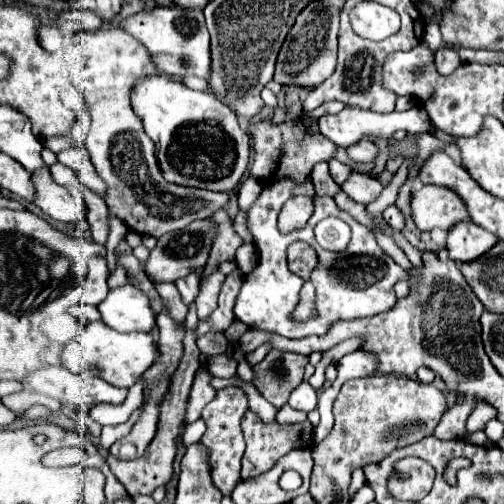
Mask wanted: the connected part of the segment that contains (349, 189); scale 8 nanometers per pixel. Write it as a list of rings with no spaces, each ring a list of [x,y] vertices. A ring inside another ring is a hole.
[[[352,171],[352,175],[342,185],[342,191],[350,199],[368,205],[382,193],[382,183],[378,179],[372,179],[368,175],[360,173],[360,171]]]

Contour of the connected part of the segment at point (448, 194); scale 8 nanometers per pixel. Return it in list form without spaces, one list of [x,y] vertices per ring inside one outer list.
[[[422,185],[412,193],[412,213],[418,229],[450,231],[460,221],[470,221],[464,201],[448,187]]]

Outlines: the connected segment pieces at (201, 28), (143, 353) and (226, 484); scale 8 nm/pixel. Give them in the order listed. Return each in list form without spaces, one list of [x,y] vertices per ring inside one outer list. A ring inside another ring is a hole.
[[[156,7],[152,11],[140,11],[130,15],[120,25],[128,29],[138,41],[144,41],[148,51],[156,57],[156,67],[170,75],[196,75],[210,79],[210,35],[206,29],[202,9],[178,9]]]
[[[102,321],[88,323],[74,341],[70,341],[62,351],[62,365],[72,373],[80,373],[84,365],[98,365],[102,369],[102,377],[114,387],[132,387],[138,379],[142,379],[144,371],[154,365],[160,357],[160,349],[150,333],[118,333],[110,329]]]
[[[226,387],[226,389],[220,389],[216,399],[204,407],[202,417],[200,417],[206,423],[206,433],[202,435],[200,445],[206,447],[210,477],[222,495],[232,495],[232,489],[240,481],[240,459],[244,455],[244,437],[242,437],[242,429],[240,429],[240,419],[244,417],[244,413],[248,409],[246,405],[248,405],[248,401],[246,401],[246,395],[242,389]]]

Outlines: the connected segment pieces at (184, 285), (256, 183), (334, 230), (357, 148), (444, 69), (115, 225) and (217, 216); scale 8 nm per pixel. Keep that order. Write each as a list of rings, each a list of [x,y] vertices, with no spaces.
[[[190,273],[188,277],[176,279],[176,281],[174,281],[174,285],[178,287],[178,291],[180,291],[180,295],[182,295],[184,303],[186,303],[186,305],[190,305],[190,303],[192,303],[194,299],[196,299],[196,295],[198,295],[198,287],[200,287],[200,277],[198,277],[196,273]]]
[[[248,177],[248,179],[240,185],[240,191],[238,191],[238,205],[240,205],[240,211],[246,213],[246,211],[252,207],[252,203],[260,197],[264,185],[266,185],[266,183],[262,183],[262,181],[256,179],[256,177],[254,177],[254,179]]]
[[[328,217],[316,225],[316,241],[324,249],[343,251],[351,238],[349,226],[335,217]]]
[[[362,141],[360,145],[350,145],[346,151],[354,161],[374,163],[376,157],[378,157],[378,147],[372,141]]]
[[[440,47],[434,57],[434,65],[440,75],[450,75],[460,63],[462,63],[462,59],[458,57],[458,53],[452,49],[444,49],[444,47]]]
[[[109,213],[108,215],[110,233],[106,241],[106,263],[108,263],[108,271],[112,273],[118,265],[116,265],[116,248],[119,242],[125,238],[128,229],[120,219]]]
[[[224,209],[216,211],[212,215],[212,221],[220,221],[220,233],[216,235],[216,241],[212,245],[212,253],[210,253],[210,259],[206,263],[206,267],[202,269],[202,277],[208,277],[210,273],[218,271],[218,265],[224,263],[224,261],[232,261],[234,255],[236,255],[236,249],[242,245],[242,239],[240,235],[232,229],[230,225],[230,219],[228,219],[228,213]]]

